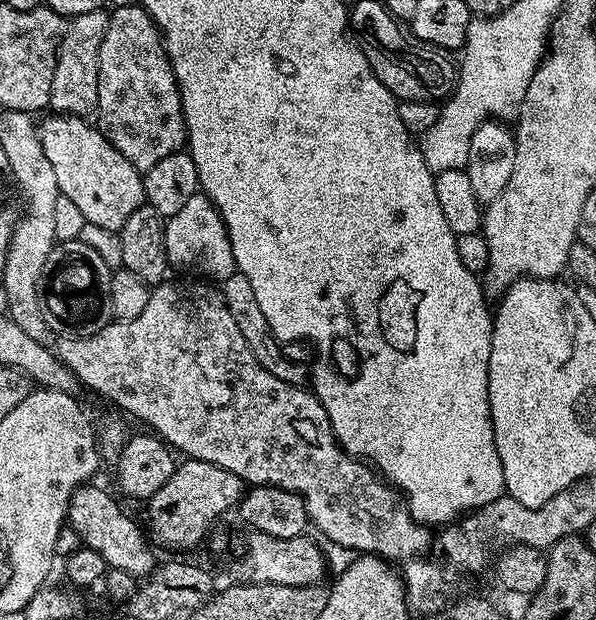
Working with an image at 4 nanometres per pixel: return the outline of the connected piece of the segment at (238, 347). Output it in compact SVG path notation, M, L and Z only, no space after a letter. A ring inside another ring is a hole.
M163 281L151 290L148 297L148 305L144 305L144 313L135 319L124 319L112 321L100 333L92 333L92 337L68 337L61 336L57 340L56 354L61 359L64 366L77 377L79 384L83 388L87 387L90 391L95 391L98 395L103 395L106 399L111 399L117 410L131 411L142 423L147 423L149 430L153 434L161 437L175 452L181 453L186 459L199 459L208 461L212 465L220 465L220 469L228 469L228 473L236 473L236 477L242 479L246 485L269 485L288 489L292 493L299 495L306 506L307 520L323 535L326 539L331 539L338 547L347 547L350 553L369 553L377 555L387 561L405 561L410 558L426 557L431 553L432 547L431 528L424 523L418 523L410 515L410 508L407 507L401 498L396 497L396 491L385 479L379 477L374 468L363 463L361 459L355 459L346 454L338 443L337 437L332 433L332 425L328 421L328 413L320 401L309 390L301 391L298 387L293 387L290 383L285 383L281 374L269 371L262 366L259 356L254 354L254 350L248 345L248 341L240 333L240 328L236 326L236 320L232 318L232 313L228 313L228 305L224 301L221 290L217 286L211 285L206 281L190 281L194 283L170 283Z

